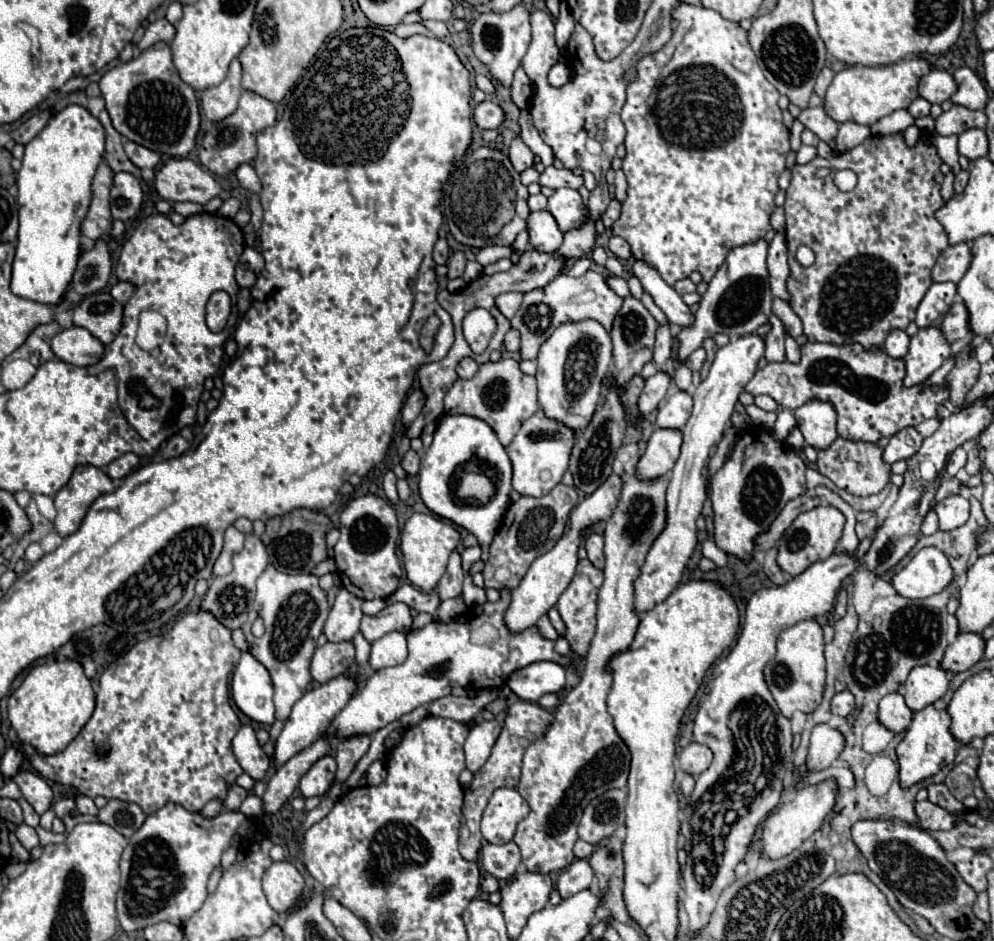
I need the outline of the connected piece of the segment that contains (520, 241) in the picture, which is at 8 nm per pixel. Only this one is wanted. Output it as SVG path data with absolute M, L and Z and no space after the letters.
M527 230L522 231L516 237L515 243L513 243L513 254L510 257L513 264L518 263L522 253L529 247L529 235Z

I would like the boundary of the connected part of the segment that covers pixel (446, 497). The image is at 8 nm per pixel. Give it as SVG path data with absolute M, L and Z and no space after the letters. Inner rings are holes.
M442 415L440 423L436 427L434 433L434 441L428 447L426 455L422 457L422 465L420 465L420 497L424 501L424 505L438 517L452 521L454 525L466 529L468 533L472 533L478 539L478 545L482 549L482 559L486 561L488 557L488 547L500 527L500 521L504 519L504 513L508 511L510 505L510 479L512 479L512 465L510 459L504 451L504 447L500 445L496 433L490 429L488 423L470 417L470 415ZM472 467L472 471L476 469L476 473L484 473L488 477L492 477L494 485L496 485L496 493L488 499L488 503L476 507L476 501L462 501L456 495L456 487L458 487L458 469L468 469Z

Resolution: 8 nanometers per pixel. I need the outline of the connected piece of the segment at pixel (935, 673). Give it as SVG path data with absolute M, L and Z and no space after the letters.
M914 667L904 683L904 689L906 705L912 711L922 711L948 691L948 677L940 667Z

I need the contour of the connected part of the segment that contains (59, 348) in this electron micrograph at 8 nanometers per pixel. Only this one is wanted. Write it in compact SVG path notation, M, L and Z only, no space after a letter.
M70 327L54 335L52 351L64 363L86 367L96 363L102 357L104 345L96 341L96 337L92 337L86 329Z

